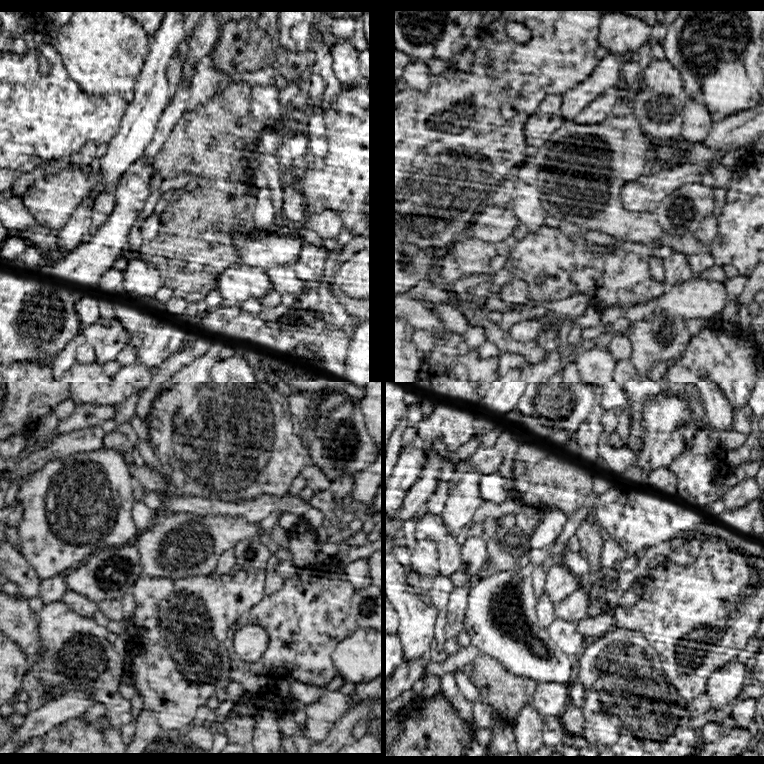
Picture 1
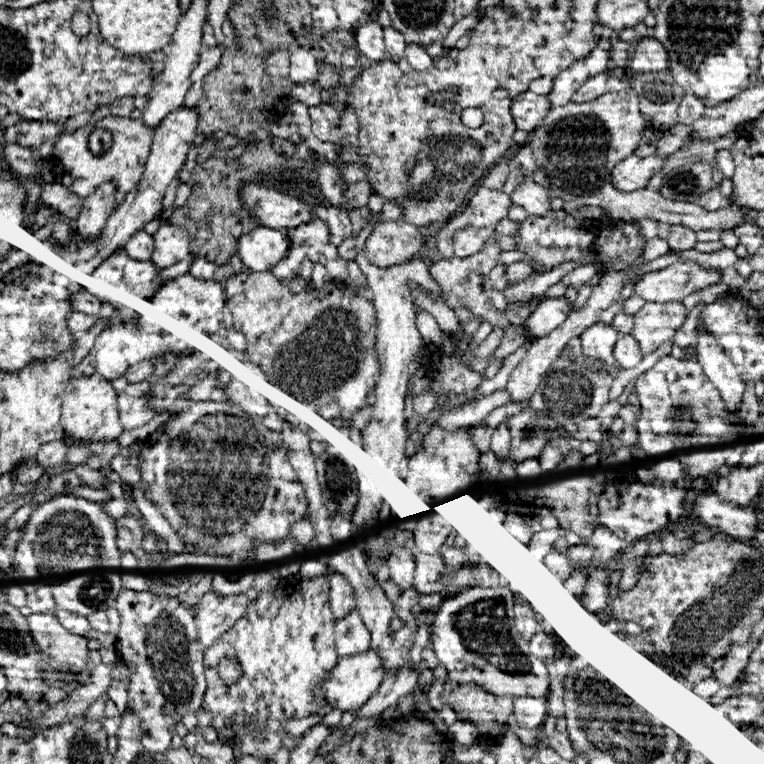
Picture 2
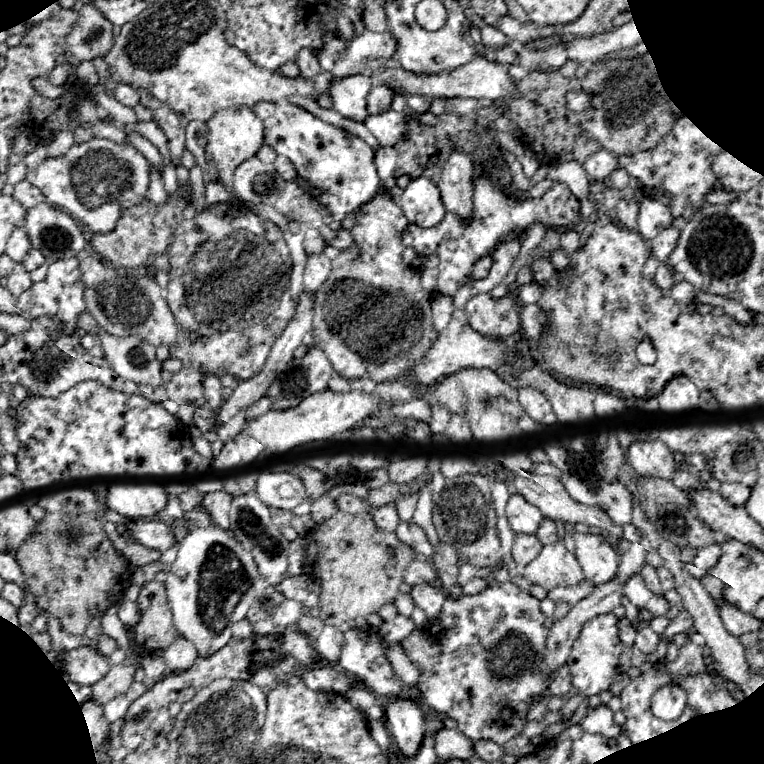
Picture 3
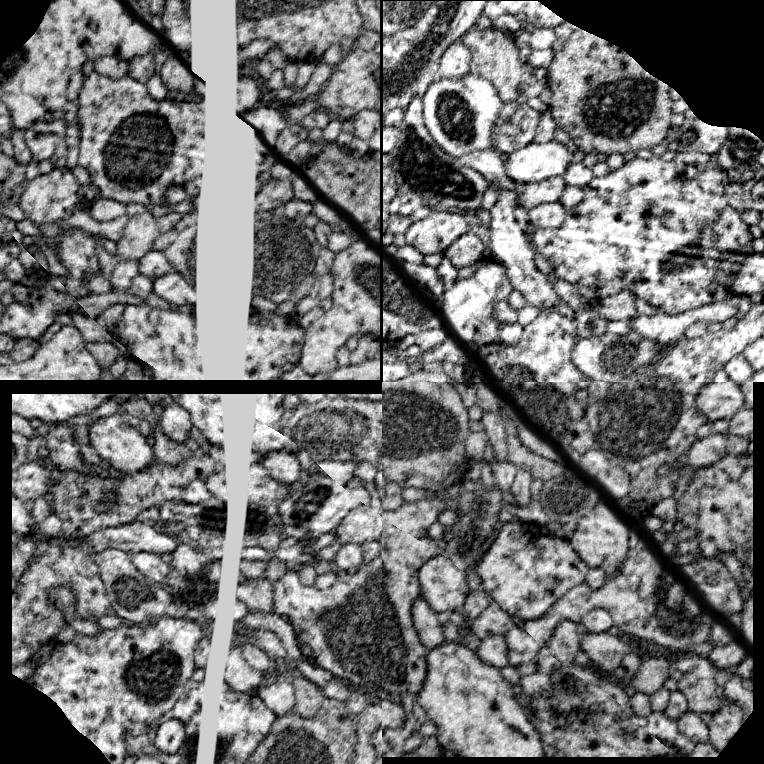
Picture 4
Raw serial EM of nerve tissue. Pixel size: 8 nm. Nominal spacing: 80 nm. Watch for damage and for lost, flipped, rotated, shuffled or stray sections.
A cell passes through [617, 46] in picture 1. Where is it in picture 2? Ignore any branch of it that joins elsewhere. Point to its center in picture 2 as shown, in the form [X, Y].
[621, 11]

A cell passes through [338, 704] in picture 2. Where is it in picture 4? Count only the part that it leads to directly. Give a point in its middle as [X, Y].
[528, 164]

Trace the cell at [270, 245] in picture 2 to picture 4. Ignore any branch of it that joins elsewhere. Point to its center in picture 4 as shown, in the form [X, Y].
[445, 585]

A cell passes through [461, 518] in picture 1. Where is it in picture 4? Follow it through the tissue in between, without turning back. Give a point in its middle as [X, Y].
[434, 235]

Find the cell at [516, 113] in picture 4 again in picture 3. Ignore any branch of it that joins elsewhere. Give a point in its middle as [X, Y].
[156, 536]

